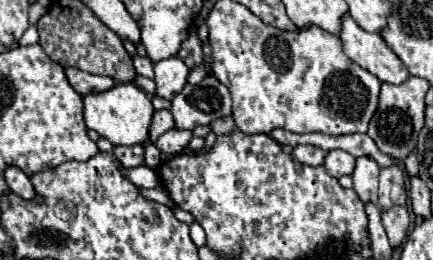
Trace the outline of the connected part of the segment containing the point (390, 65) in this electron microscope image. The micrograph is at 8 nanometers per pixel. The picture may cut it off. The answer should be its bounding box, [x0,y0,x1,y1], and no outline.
[340,16,410,84]

